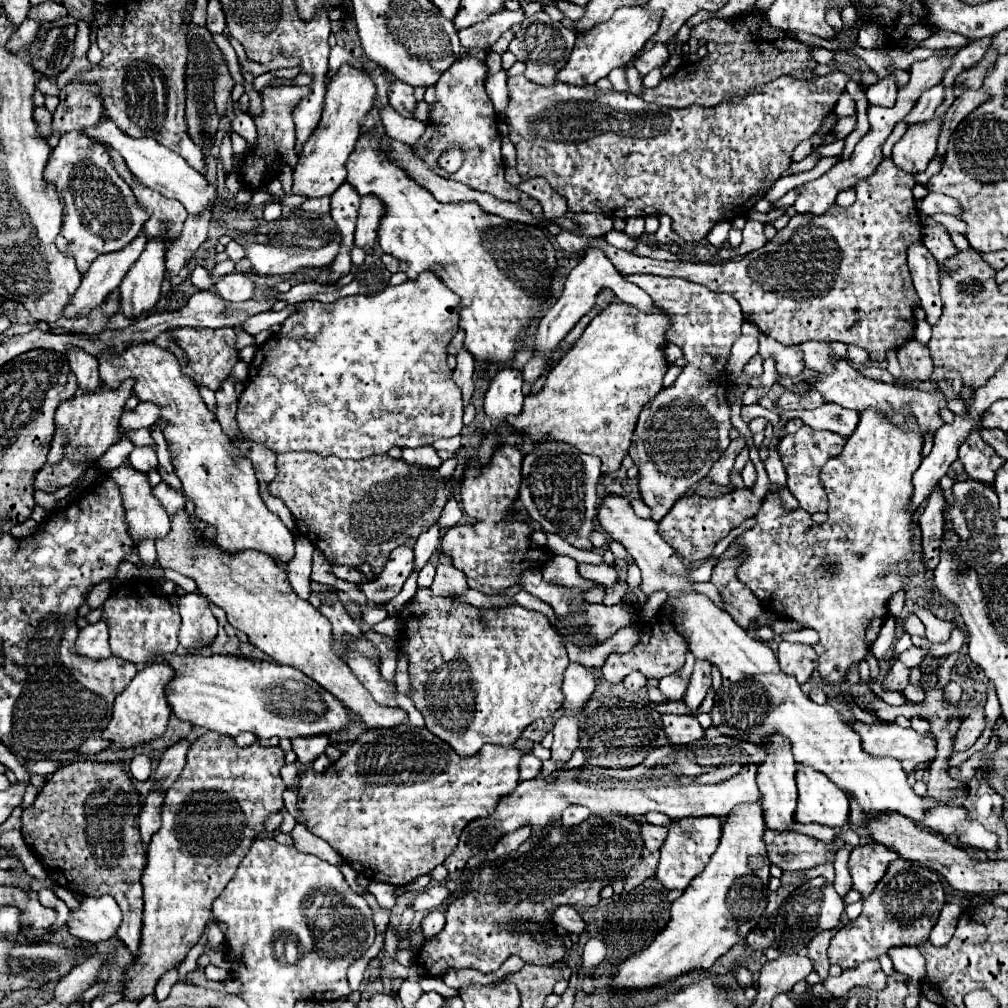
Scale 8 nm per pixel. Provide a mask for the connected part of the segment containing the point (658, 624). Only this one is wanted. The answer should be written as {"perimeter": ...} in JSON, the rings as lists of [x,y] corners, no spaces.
{"perimeter":[[[659,610],[653,618],[645,618],[639,622],[639,642],[631,652],[609,654],[609,658],[603,664],[603,678],[615,684],[615,682],[625,680],[625,676],[631,674],[633,670],[639,670],[645,678],[661,680],[677,672],[685,664],[685,648],[687,648],[685,638],[679,636],[675,628],[671,628],[671,620],[667,620],[667,616],[663,616],[663,610]]]}

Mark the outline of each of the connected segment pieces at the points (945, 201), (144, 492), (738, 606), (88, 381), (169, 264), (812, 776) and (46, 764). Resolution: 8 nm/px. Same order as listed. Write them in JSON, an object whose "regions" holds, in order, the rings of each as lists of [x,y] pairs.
{"regions":[[[[931,192],[919,204],[920,210],[927,216],[933,216],[937,212],[945,212],[945,214],[951,214],[955,218],[961,218],[961,208],[957,208],[957,206],[959,206],[957,200],[951,200],[945,194],[931,194]]],[[[123,462],[119,468],[111,470],[111,478],[121,490],[123,506],[127,510],[125,520],[135,544],[139,544],[143,538],[163,538],[171,530],[171,520],[163,504],[151,496],[153,488],[147,480],[147,474],[137,472],[129,462]]],[[[725,558],[713,568],[711,582],[719,590],[723,598],[725,610],[729,610],[731,618],[743,628],[749,630],[755,626],[759,616],[765,612],[763,604],[759,604],[759,598],[739,582],[737,578],[737,566],[743,562],[743,558]]],[[[71,348],[67,352],[67,358],[69,358],[69,366],[71,366],[73,374],[77,376],[77,384],[83,392],[93,392],[95,388],[99,388],[99,384],[101,384],[99,362],[93,356],[85,354],[83,350]]],[[[205,212],[203,216],[187,216],[179,240],[167,246],[165,278],[171,282],[171,286],[179,286],[187,280],[189,276],[187,262],[193,258],[197,248],[207,240],[207,228],[211,222],[209,218],[211,218],[209,212]]],[[[799,766],[795,780],[797,780],[797,792],[799,792],[799,800],[795,808],[795,822],[825,824],[831,828],[841,828],[849,822],[849,798],[825,774],[813,770],[811,766]]],[[[25,760],[23,766],[27,766],[27,768],[29,768],[31,772],[35,772],[35,774],[53,774],[53,772],[61,766],[61,762],[54,760]]]]}

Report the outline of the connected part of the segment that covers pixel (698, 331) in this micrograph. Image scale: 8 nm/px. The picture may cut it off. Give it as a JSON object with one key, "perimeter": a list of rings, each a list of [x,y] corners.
{"perimeter":[[[623,274],[623,278],[643,288],[653,298],[655,306],[661,312],[667,312],[667,318],[671,320],[671,328],[667,330],[667,342],[679,344],[683,348],[685,358],[689,360],[687,366],[683,368],[683,374],[675,380],[675,384],[663,388],[651,402],[643,406],[629,450],[629,456],[639,468],[641,498],[651,508],[651,518],[655,522],[661,522],[663,516],[671,510],[671,506],[709,474],[713,462],[721,458],[721,454],[731,442],[729,438],[731,408],[727,402],[729,376],[725,374],[725,364],[733,342],[741,336],[741,324],[745,322],[745,318],[737,300],[731,298],[729,294],[719,294],[719,292],[711,292],[711,316],[703,316],[703,286],[683,278],[661,278],[653,274],[631,274],[631,276]]]}

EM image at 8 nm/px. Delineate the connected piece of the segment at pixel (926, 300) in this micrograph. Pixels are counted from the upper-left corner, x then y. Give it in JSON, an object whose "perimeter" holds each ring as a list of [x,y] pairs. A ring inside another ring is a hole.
{"perimeter":[[[915,244],[907,252],[909,272],[921,300],[921,308],[927,314],[927,322],[935,326],[943,312],[943,300],[939,296],[939,268],[931,252],[923,244]]]}

